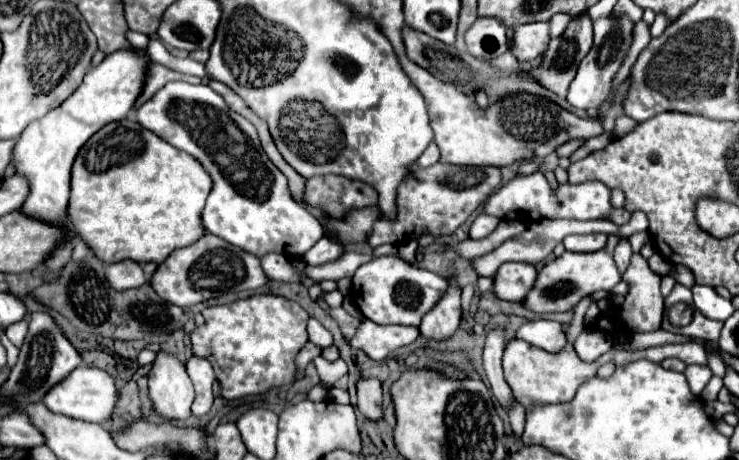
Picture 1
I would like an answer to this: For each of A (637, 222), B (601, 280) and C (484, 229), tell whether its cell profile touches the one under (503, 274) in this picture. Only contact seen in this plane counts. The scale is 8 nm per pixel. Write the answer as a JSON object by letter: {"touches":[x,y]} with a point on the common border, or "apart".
{"A":{"touches":[513,260]},"B":{"touches":[530,287]},"C":"apart"}

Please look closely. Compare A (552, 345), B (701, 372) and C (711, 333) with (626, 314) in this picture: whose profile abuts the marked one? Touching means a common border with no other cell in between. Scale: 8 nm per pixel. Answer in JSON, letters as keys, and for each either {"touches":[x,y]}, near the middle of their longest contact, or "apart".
{"A":"apart","B":"apart","C":{"touches":[661,320]}}

